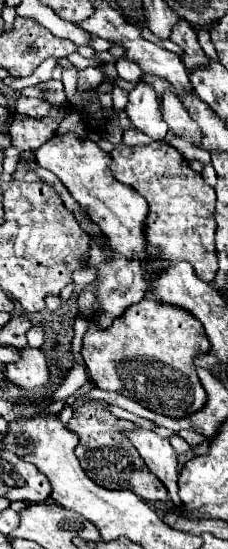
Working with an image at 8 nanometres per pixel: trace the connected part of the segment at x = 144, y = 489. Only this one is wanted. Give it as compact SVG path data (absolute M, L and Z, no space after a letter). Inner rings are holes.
M86 401L80 407L74 409L72 419L66 425L70 431L74 431L80 437L80 443L76 447L76 457L80 459L82 469L88 473L90 479L94 479L100 487L108 489L130 489L144 501L166 501L166 487L146 469L142 457L136 453L136 449L130 445L128 437L122 429L138 429L136 423L116 419L106 411L106 405L100 401Z

